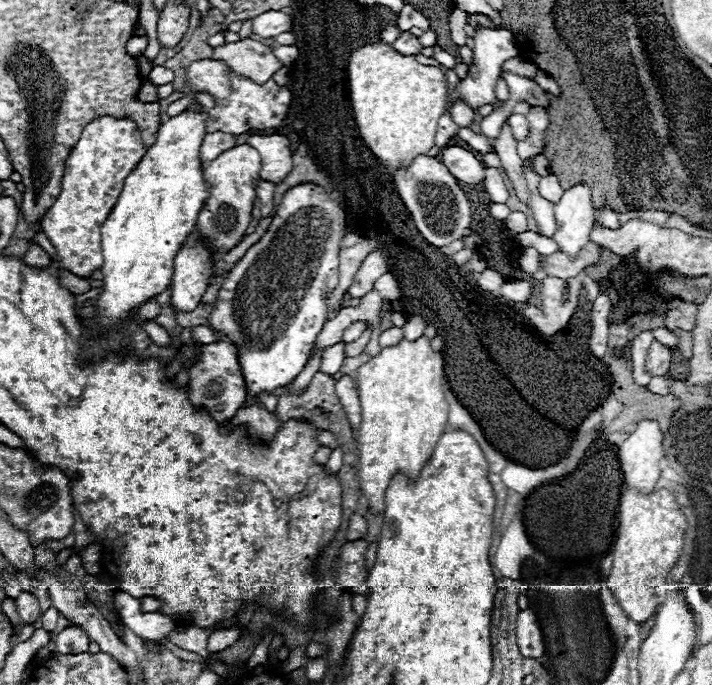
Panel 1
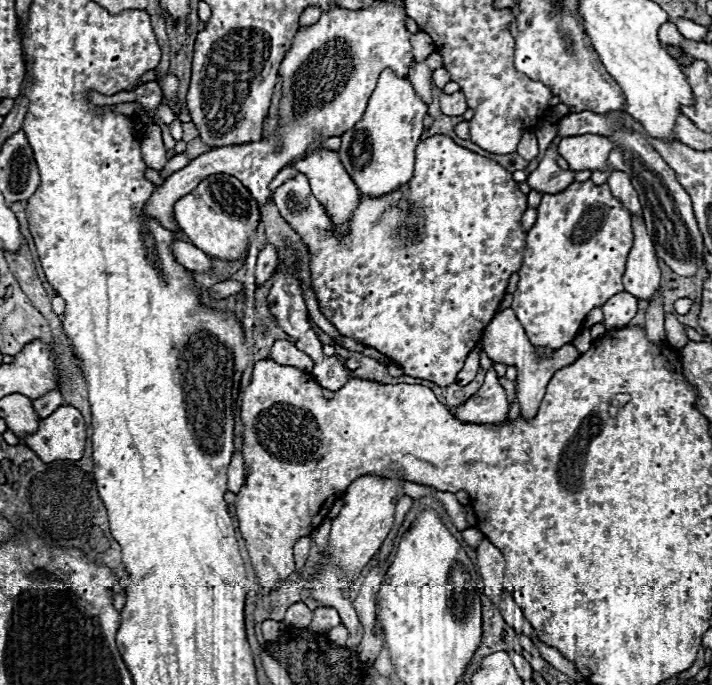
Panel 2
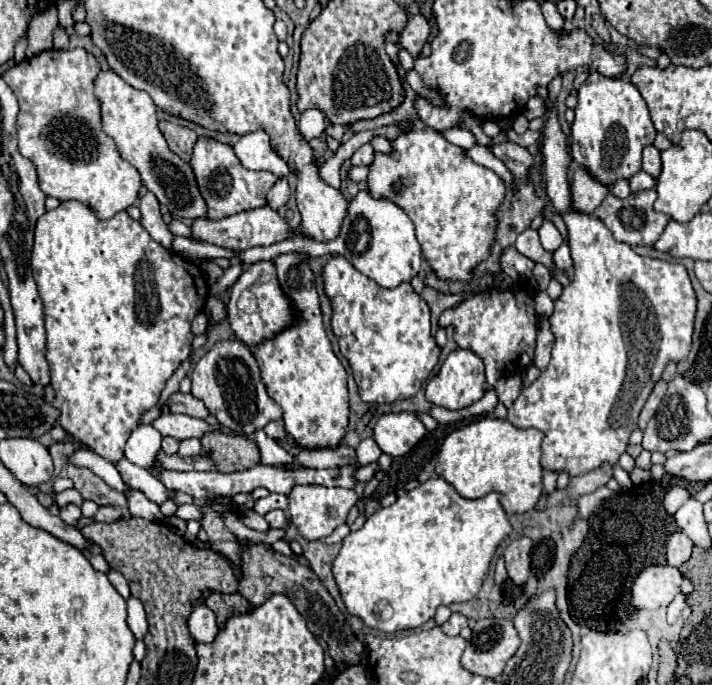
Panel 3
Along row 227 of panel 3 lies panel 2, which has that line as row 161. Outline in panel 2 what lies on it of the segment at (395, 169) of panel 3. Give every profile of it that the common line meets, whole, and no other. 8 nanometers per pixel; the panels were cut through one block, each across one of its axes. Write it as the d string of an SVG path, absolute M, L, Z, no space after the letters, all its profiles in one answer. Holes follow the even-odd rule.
M430 136L426 140L422 140L416 146L416 166L414 166L414 176L398 186L396 190L382 194L378 198L372 196L362 196L360 204L356 206L356 210L352 212L352 218L348 220L346 234L334 234L332 232L332 218L330 214L324 210L324 206L312 196L310 186L308 186L308 178L304 174L298 174L292 180L286 180L280 188L274 190L272 194L282 218L292 226L292 230L300 236L300 240L304 242L304 246L308 248L310 254L310 276L312 276L312 288L316 292L318 304L320 304L320 312L338 328L338 332L346 338L354 338L358 342L362 342L364 346L376 348L378 352L382 352L384 356L392 358L400 368L404 368L406 374L414 376L414 378L422 378L422 380L430 380L436 382L438 386L450 386L456 384L456 376L462 370L470 350L476 348L478 340L482 338L484 328L490 324L490 320L496 316L498 306L506 294L506 286L510 276L520 268L520 262L524 260L524 238L526 238L526 230L522 228L522 214L528 208L526 202L526 194L520 192L518 184L512 180L512 174L502 168L498 162L484 158L468 148L458 146L454 140L450 140L448 136Z

